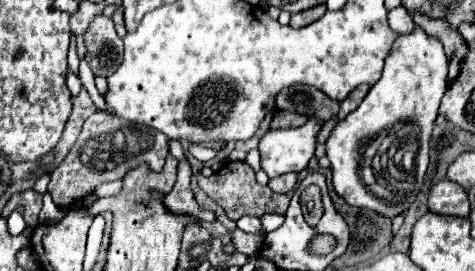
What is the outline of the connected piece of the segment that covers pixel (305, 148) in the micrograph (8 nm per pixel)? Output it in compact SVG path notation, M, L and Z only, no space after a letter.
M310 119L304 127L298 129L268 131L258 145L262 155L262 169L268 173L268 177L278 177L288 171L302 171L314 157L318 129L320 123Z

